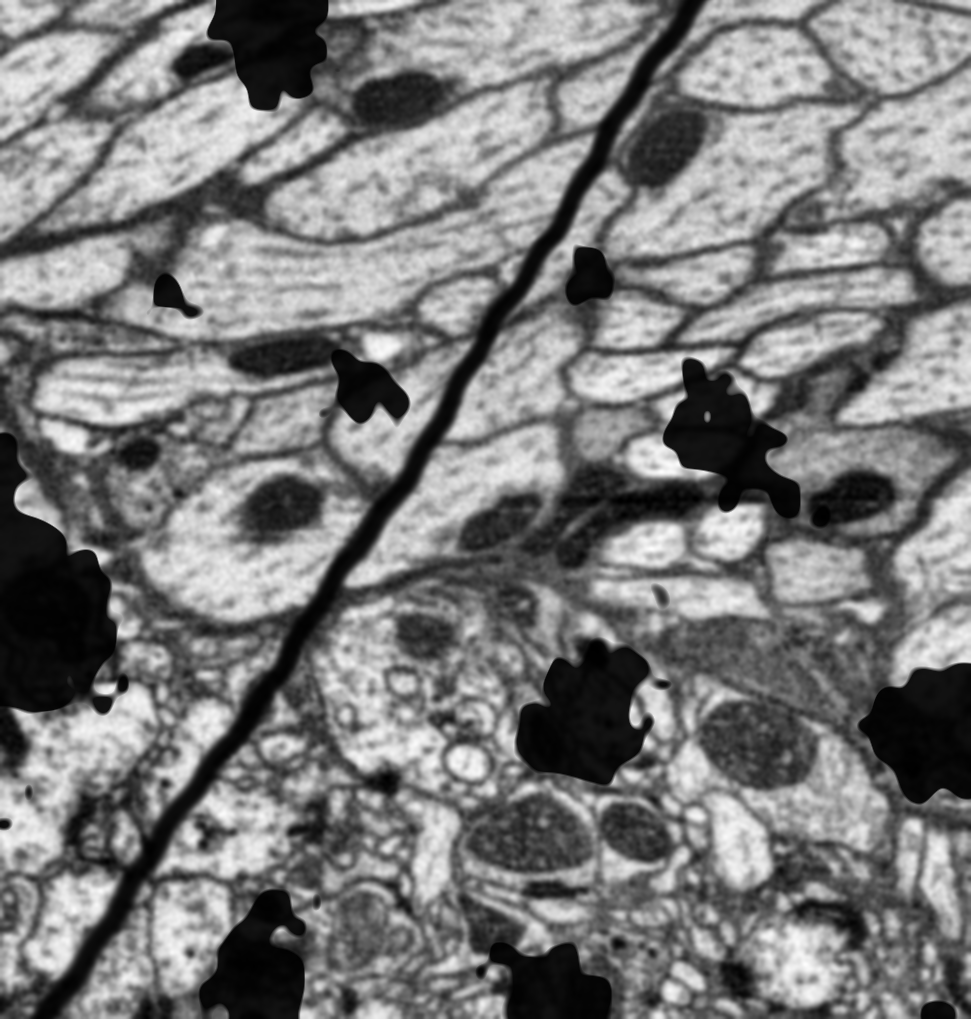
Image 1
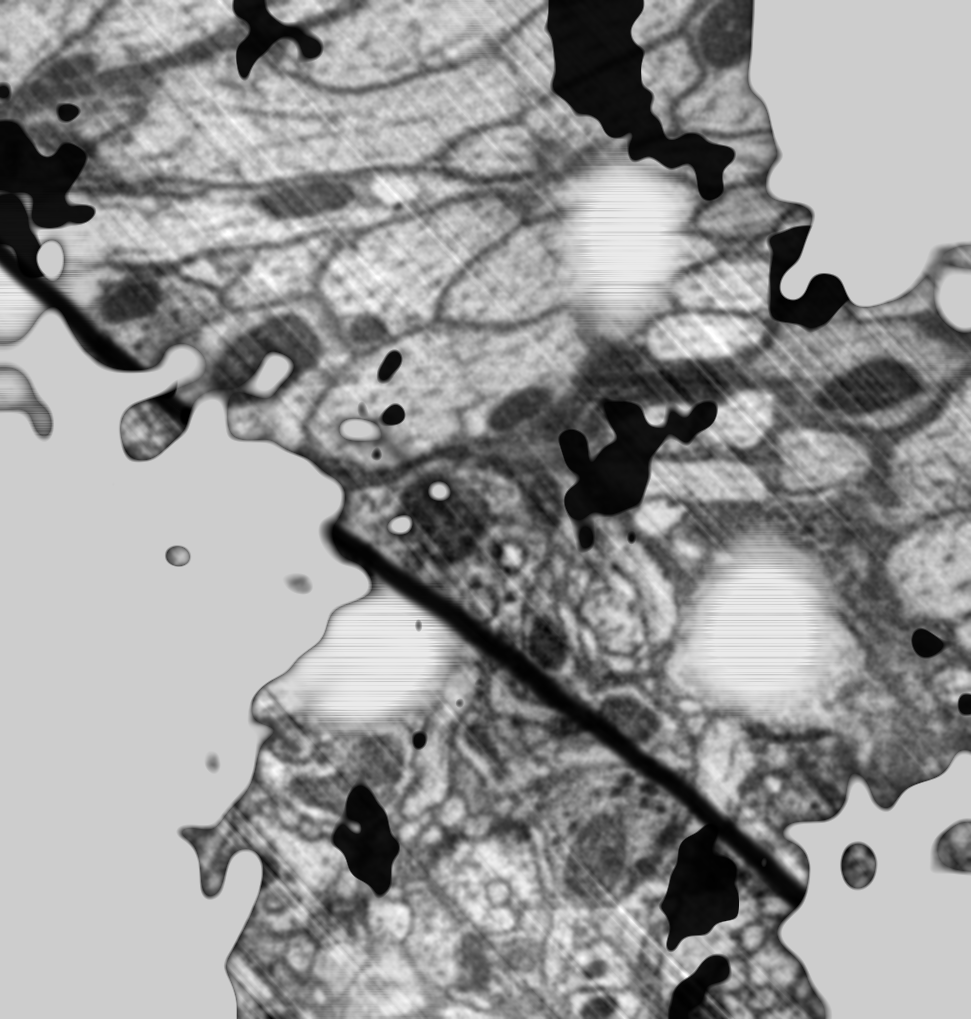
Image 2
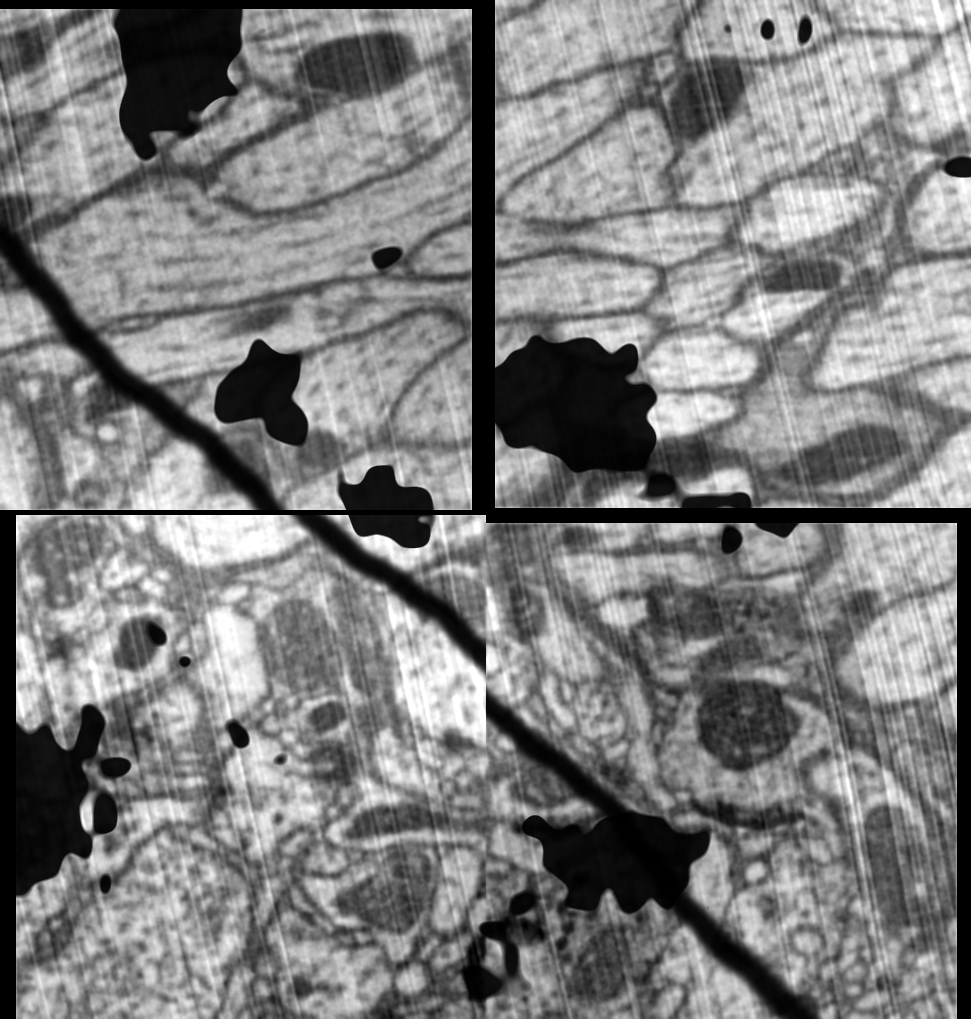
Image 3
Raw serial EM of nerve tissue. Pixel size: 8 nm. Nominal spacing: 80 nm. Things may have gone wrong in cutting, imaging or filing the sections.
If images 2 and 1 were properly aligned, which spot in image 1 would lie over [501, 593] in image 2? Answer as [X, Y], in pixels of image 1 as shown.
[498, 708]

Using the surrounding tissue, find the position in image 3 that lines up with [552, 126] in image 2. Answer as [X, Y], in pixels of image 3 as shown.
[523, 214]

